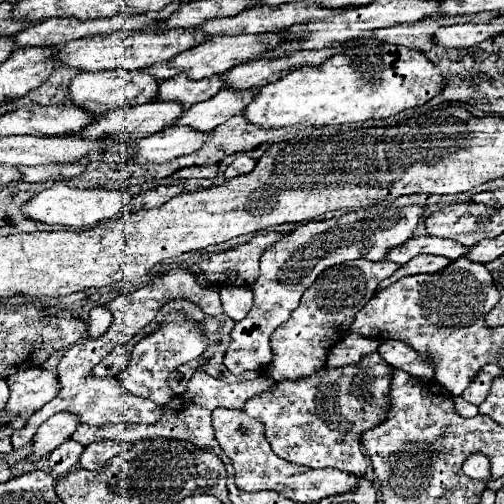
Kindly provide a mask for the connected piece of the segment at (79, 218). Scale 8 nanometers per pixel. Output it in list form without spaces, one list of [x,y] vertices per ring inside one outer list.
[[[54,183],[52,187],[40,191],[32,199],[28,199],[22,205],[22,213],[32,221],[40,221],[40,223],[48,223],[48,225],[70,225],[74,229],[80,229],[80,227],[92,227],[98,221],[112,219],[122,209],[124,203],[126,203],[126,197],[116,189],[112,189],[112,191],[108,191],[108,189],[72,189],[64,183]]]

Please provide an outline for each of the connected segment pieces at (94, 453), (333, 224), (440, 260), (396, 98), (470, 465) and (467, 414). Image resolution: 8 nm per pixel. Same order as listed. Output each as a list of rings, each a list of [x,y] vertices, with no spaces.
[[[98,441],[84,449],[80,457],[80,467],[84,469],[100,469],[104,463],[108,463],[112,457],[122,453],[124,447],[120,441]]]
[[[382,203],[372,205],[368,209],[350,211],[340,215],[338,219],[312,221],[306,225],[298,225],[294,231],[286,233],[278,243],[270,245],[260,257],[260,275],[252,283],[254,305],[248,315],[238,321],[230,333],[232,343],[224,355],[224,365],[230,373],[240,375],[244,371],[260,371],[266,373],[272,351],[270,351],[270,335],[278,325],[288,321],[290,313],[298,307],[302,293],[314,283],[314,279],[328,267],[354,261],[384,261],[388,249],[404,245],[408,237],[416,233],[420,219],[424,219],[424,205],[406,205],[406,207],[386,207]]]
[[[420,255],[420,257],[414,257],[412,261],[408,261],[406,265],[402,265],[392,277],[384,279],[380,285],[378,285],[378,291],[388,287],[390,283],[402,279],[402,277],[408,277],[408,275],[418,275],[418,273],[438,273],[442,271],[444,267],[448,267],[452,261],[448,257],[440,257],[440,255]]]
[[[372,43],[356,47],[354,51],[344,55],[334,55],[318,67],[296,69],[286,77],[266,85],[264,89],[256,91],[252,103],[244,111],[244,119],[262,129],[292,127],[292,125],[322,127],[322,125],[344,125],[368,119],[386,119],[404,109],[428,103],[432,97],[436,97],[442,91],[444,85],[446,85],[444,73],[422,51],[390,43]]]
[[[482,453],[470,455],[462,469],[472,479],[488,479],[490,477],[490,463],[488,463],[488,457]]]
[[[461,396],[453,397],[454,406],[464,418],[472,418],[479,414],[478,407],[466,402]]]

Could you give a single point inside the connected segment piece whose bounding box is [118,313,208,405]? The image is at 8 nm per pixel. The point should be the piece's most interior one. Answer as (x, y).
(179, 340)

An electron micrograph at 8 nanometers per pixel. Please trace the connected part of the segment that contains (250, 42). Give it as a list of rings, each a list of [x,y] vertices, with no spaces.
[[[262,33],[256,37],[212,37],[206,43],[200,43],[198,47],[192,47],[192,49],[176,55],[172,61],[148,67],[144,71],[154,75],[158,81],[166,81],[168,77],[176,77],[178,73],[184,73],[184,71],[190,79],[206,79],[216,73],[226,73],[228,69],[232,69],[240,63],[252,61],[252,57],[260,57],[260,53],[264,53],[264,49],[272,49],[276,45],[280,45],[280,37],[268,37],[268,33]]]

